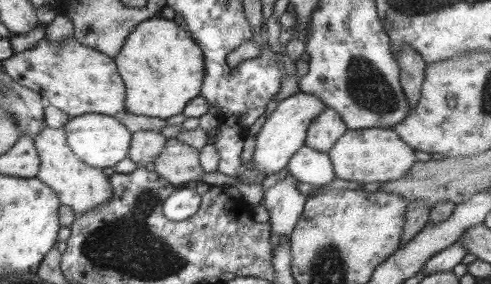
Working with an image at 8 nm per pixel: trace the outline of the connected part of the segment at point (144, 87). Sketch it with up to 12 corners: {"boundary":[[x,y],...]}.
{"boundary":[[175,20],[138,24],[115,61],[127,112],[168,119],[205,57]]}

